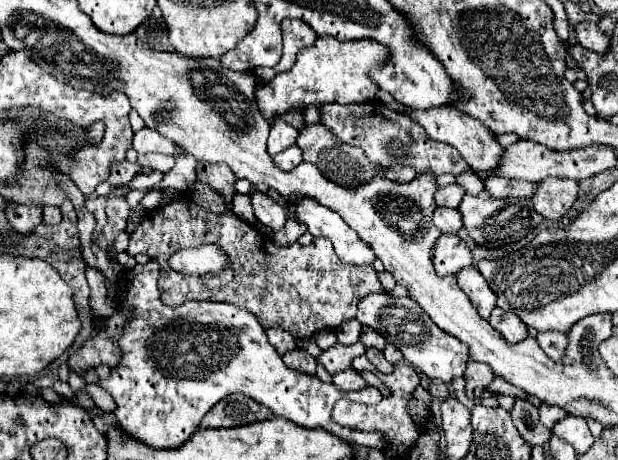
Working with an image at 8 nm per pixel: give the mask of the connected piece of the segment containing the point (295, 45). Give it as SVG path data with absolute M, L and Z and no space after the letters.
M285 18L285 20L283 20L283 56L281 56L279 64L277 64L275 68L255 68L255 70L253 70L255 76L257 76L259 80L269 82L275 74L293 68L297 52L299 52L301 48L313 46L315 40L317 40L317 34L313 32L311 26L307 26L307 24L301 22L301 20Z

